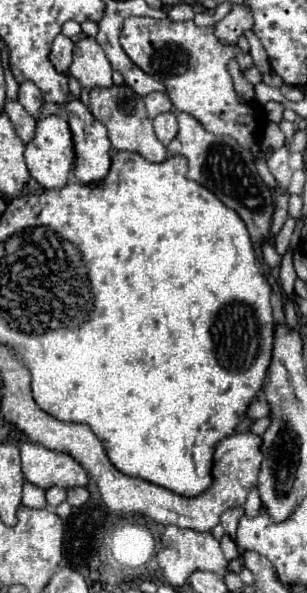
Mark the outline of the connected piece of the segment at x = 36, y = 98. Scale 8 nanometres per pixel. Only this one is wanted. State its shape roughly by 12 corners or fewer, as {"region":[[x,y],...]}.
{"region":[[20,84],[18,102],[36,118],[42,92],[32,84]]}

